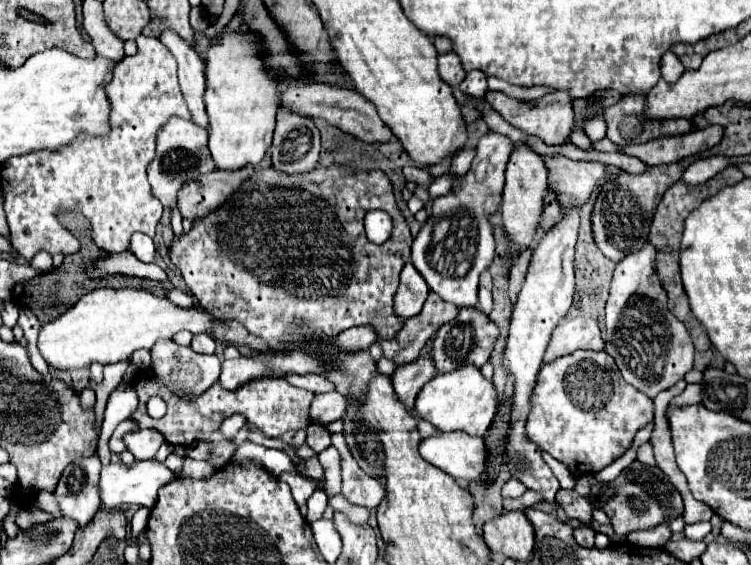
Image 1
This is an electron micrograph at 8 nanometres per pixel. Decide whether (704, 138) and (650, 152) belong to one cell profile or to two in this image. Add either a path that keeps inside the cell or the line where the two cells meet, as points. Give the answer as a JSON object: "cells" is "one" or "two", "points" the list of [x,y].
{"cells":"one","points":[[654,153]]}

